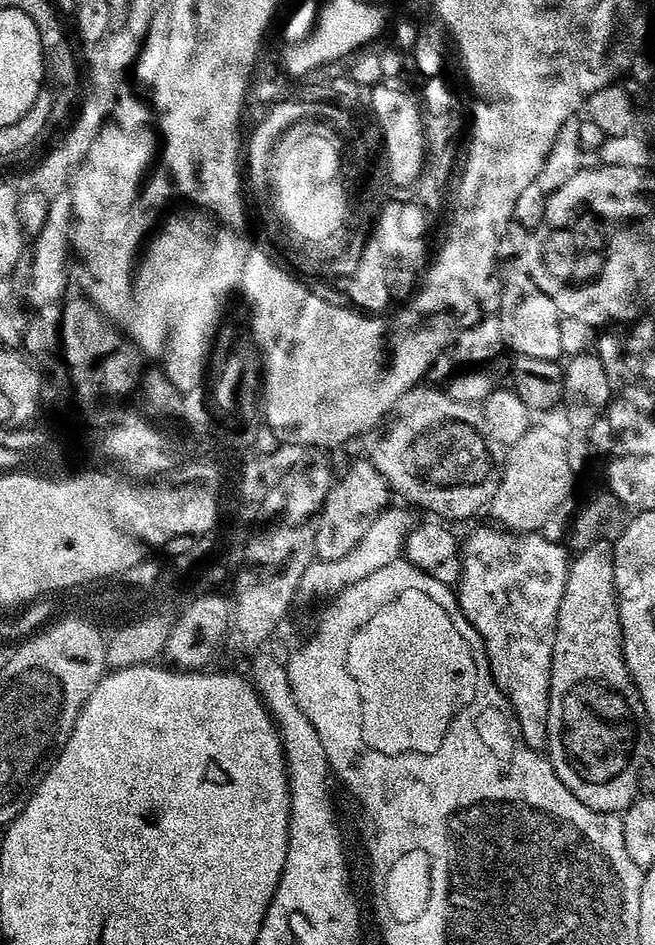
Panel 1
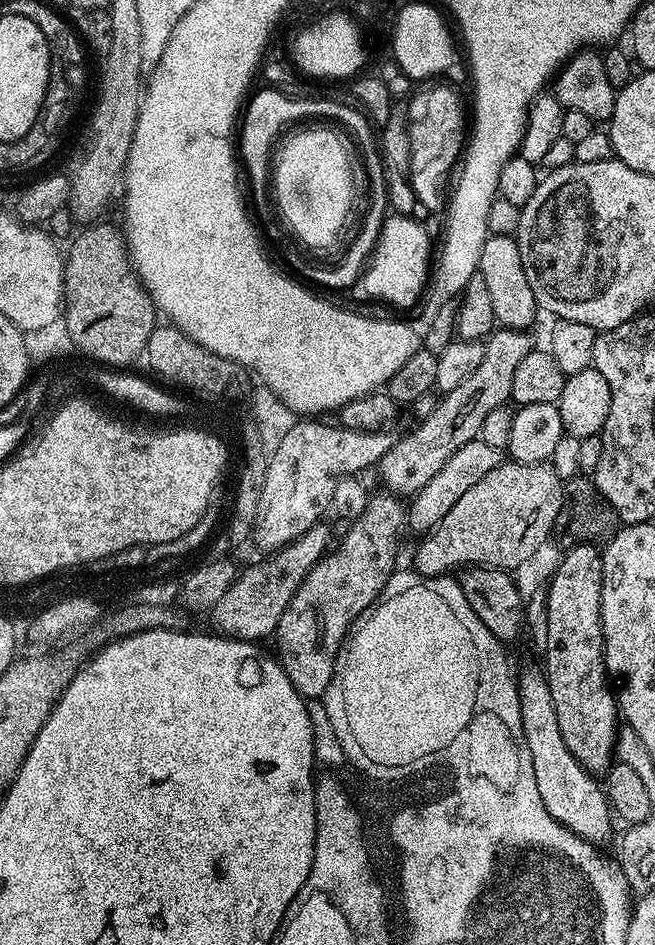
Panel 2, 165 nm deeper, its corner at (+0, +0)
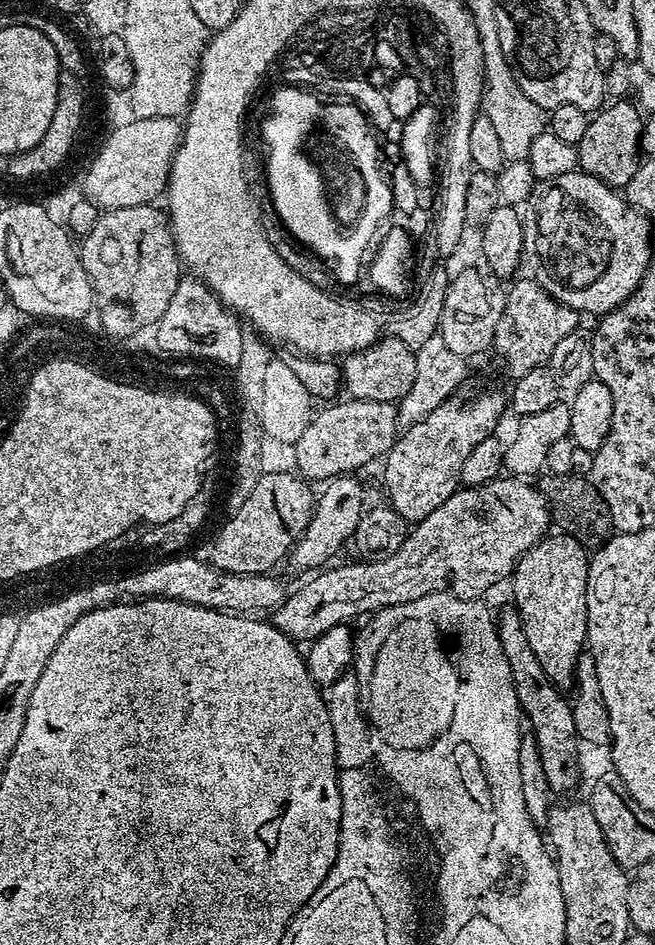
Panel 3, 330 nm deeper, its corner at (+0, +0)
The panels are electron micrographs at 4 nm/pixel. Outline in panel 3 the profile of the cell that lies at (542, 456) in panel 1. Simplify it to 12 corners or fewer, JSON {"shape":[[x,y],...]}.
{"shape":[[524,478],[461,487],[384,559],[272,609],[292,640],[435,592],[487,597],[550,528]]}

